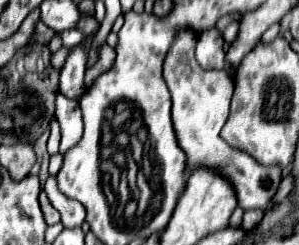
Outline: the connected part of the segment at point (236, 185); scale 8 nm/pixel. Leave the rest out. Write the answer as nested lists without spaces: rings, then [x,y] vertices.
[[[183,31],[173,41],[165,63],[163,63],[163,77],[171,91],[173,99],[173,127],[177,133],[179,147],[187,155],[187,165],[191,171],[201,167],[213,167],[219,175],[229,179],[231,187],[235,189],[237,201],[241,209],[269,209],[271,197],[279,185],[281,169],[279,167],[263,167],[245,151],[237,151],[229,147],[221,137],[219,131],[229,117],[229,103],[233,95],[233,79],[225,71],[205,71],[195,61],[195,31]]]

